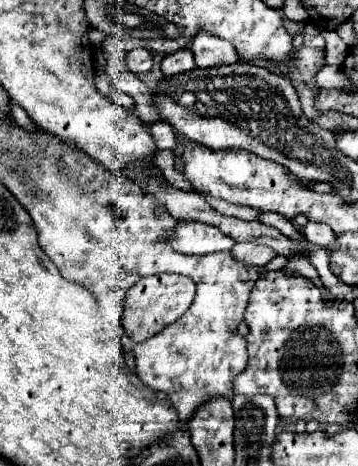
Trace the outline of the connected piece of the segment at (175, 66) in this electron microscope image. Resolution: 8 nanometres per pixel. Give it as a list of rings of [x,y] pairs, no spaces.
[[[179,49],[175,53],[169,53],[161,61],[161,71],[167,77],[179,75],[179,73],[185,73],[191,69],[195,69],[195,63],[193,63],[193,55],[189,49]]]

